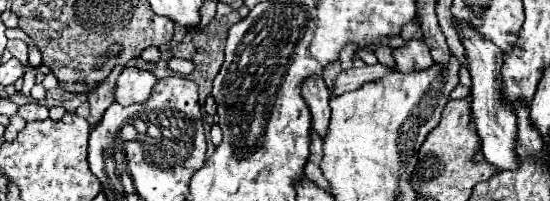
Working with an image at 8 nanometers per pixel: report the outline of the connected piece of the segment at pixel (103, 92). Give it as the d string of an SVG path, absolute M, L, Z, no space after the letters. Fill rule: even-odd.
M114 68L112 74L108 76L108 80L106 80L104 84L100 84L100 86L96 86L96 88L92 88L92 90L88 92L90 116L88 116L87 122L90 124L90 128L94 128L94 126L100 122L100 118L102 118L104 112L106 112L106 108L114 102L114 98L112 98L112 88L114 88L114 78L118 78L118 72L122 72L122 68Z

